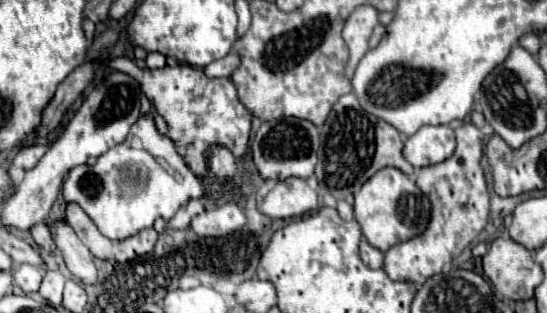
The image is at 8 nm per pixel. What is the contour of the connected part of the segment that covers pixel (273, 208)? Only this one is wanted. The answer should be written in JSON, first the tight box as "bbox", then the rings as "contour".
{"bbox":[259,177,317,219],"contour":[[[287,177],[277,181],[275,187],[263,197],[259,211],[271,219],[289,219],[315,211],[317,207],[317,191],[313,191],[305,179]]]}

